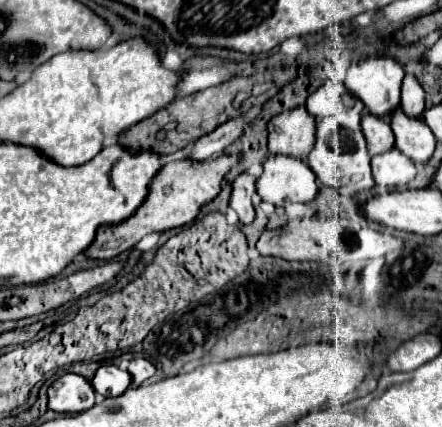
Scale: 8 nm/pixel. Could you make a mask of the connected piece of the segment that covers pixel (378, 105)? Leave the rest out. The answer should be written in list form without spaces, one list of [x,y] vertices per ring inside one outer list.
[[[373,57],[347,69],[345,85],[363,103],[367,113],[389,117],[401,101],[401,81],[405,71],[391,57]]]

